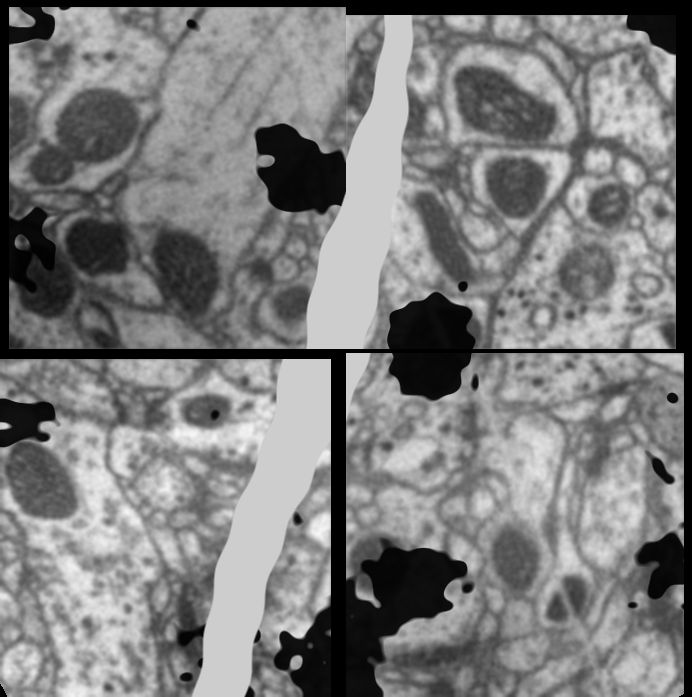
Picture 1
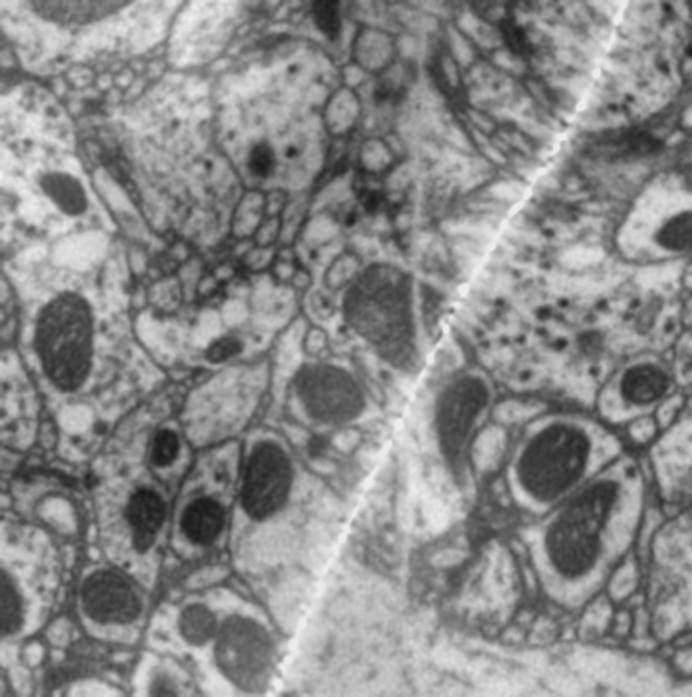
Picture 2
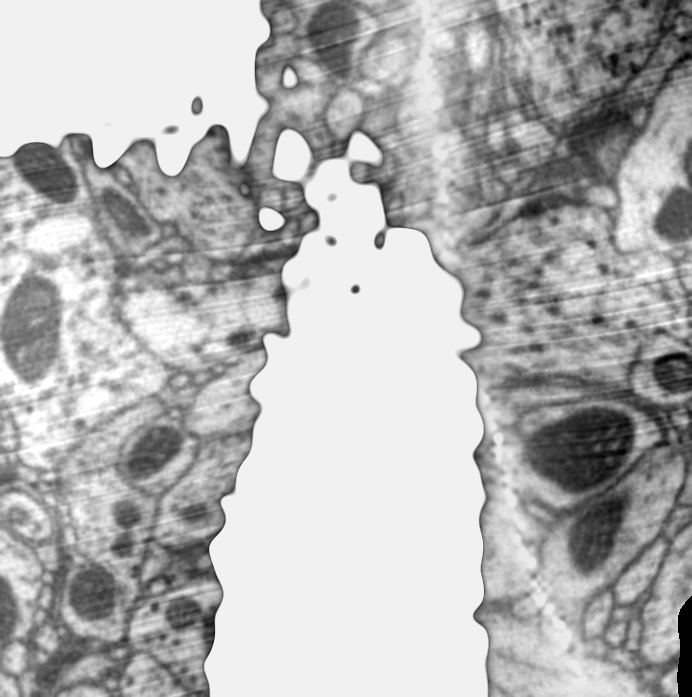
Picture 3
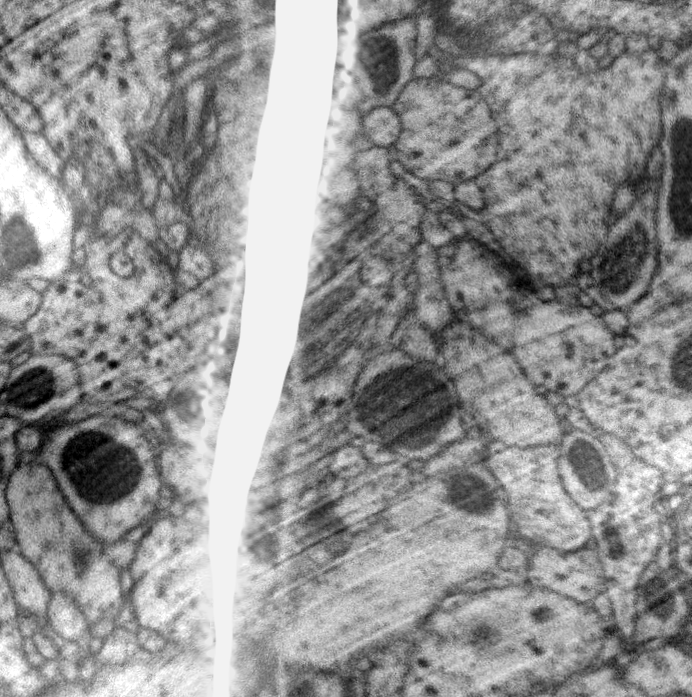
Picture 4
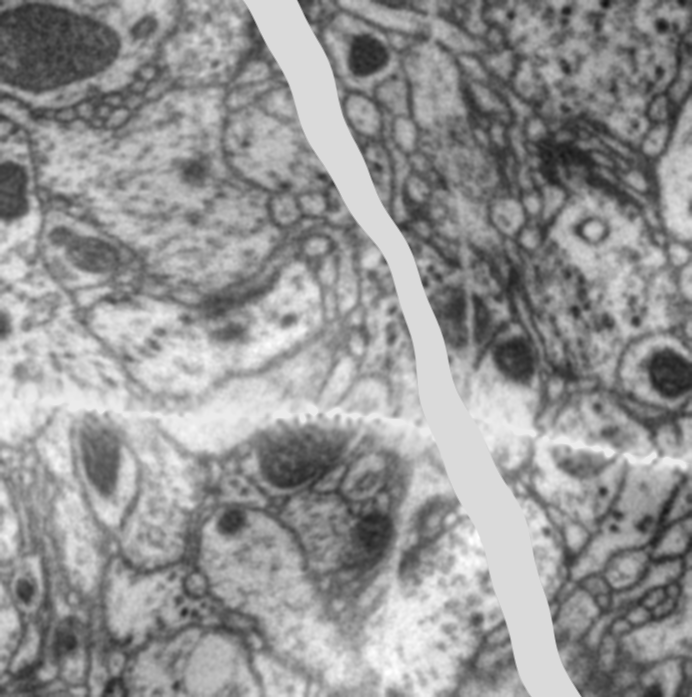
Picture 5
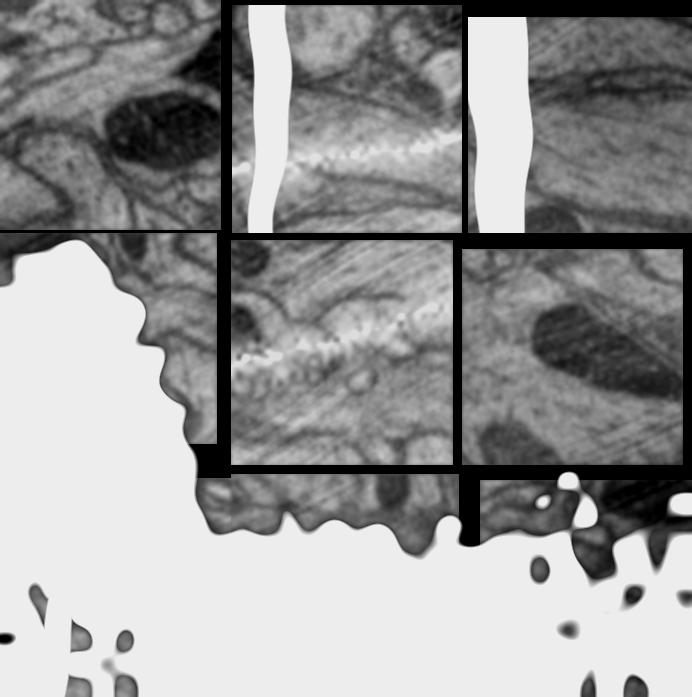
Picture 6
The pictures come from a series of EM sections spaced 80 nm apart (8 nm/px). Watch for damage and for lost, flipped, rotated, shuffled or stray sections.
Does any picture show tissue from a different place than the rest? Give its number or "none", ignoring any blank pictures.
6

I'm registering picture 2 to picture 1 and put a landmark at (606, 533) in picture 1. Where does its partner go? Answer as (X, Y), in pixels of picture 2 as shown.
(490, 81)

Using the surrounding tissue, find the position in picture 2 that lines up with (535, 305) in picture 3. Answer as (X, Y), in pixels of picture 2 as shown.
(536, 301)

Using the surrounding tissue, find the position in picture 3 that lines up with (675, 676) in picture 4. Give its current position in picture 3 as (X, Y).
(82, 673)

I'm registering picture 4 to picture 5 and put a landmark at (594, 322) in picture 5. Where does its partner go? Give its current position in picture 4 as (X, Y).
(118, 345)

